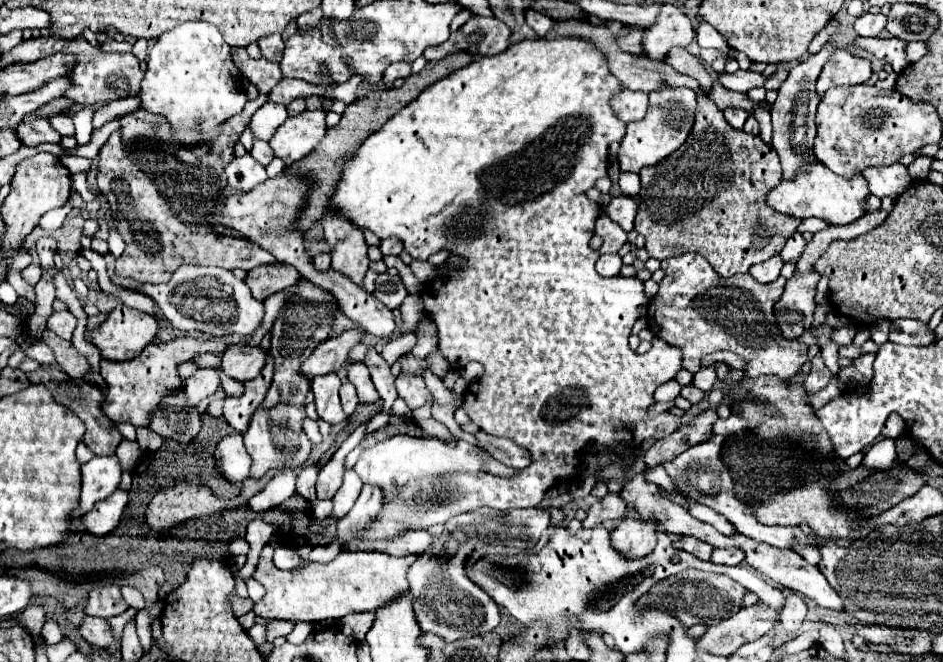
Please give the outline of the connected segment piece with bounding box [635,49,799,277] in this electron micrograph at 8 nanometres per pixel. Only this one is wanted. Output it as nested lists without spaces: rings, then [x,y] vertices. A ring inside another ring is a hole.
[[[673,49],[665,63],[701,83],[697,119],[691,135],[673,155],[641,171],[635,231],[645,237],[645,249],[653,259],[663,261],[683,253],[699,253],[723,277],[747,273],[753,263],[779,255],[799,225],[797,219],[773,211],[765,203],[765,195],[781,183],[779,157],[757,135],[725,123],[723,111],[703,93],[713,79],[697,57],[685,49]]]

